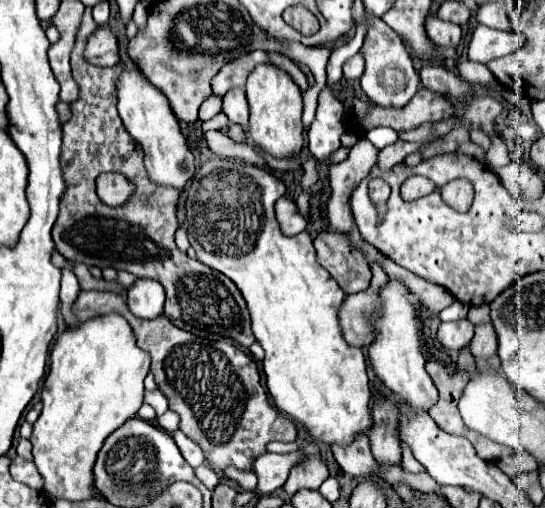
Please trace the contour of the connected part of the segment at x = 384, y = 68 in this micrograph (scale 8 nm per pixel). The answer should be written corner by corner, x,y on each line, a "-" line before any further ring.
369,19
367,35
361,47
361,55
365,59
365,73
361,77
361,89
365,95
381,107
405,107
419,89
419,73
413,69
411,55
407,53
401,37
383,21

